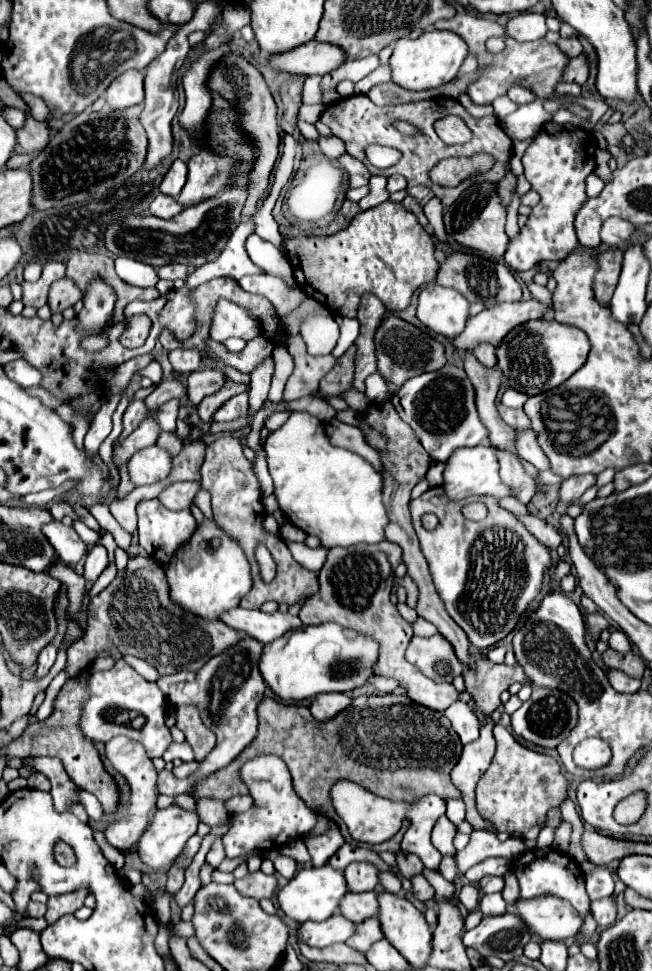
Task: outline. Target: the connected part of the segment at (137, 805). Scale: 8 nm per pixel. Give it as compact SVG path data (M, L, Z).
M118 736L118 738L108 740L108 742L106 742L106 756L108 756L108 760L114 764L114 768L116 768L122 776L126 776L126 780L130 782L130 788L132 788L130 816L120 818L120 820L108 824L108 828L106 828L106 832L104 832L104 834L106 834L106 840L108 840L114 848L126 852L126 850L130 850L130 848L140 840L140 836L144 834L144 830L146 830L148 824L150 824L150 812L156 808L156 780L158 780L158 776L156 776L156 768L154 768L154 764L152 764L152 760L148 758L144 746L142 746L140 742L136 742L136 740L128 740L126 736Z

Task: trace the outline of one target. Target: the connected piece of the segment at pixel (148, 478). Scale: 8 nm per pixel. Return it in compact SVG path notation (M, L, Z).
M148 446L140 452L136 452L128 460L128 476L134 486L144 486L144 484L154 484L158 480L164 480L170 470L172 470L172 456L154 446Z

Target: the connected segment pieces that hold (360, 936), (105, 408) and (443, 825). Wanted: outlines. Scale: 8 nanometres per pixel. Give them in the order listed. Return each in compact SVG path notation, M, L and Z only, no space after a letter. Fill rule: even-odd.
M368 918L364 920L364 924L356 924L356 932L346 940L348 946L360 950L360 952L368 952L368 948L376 942L382 940L382 928L378 918Z
M122 392L118 396L108 396L108 398L102 400L102 406L100 406L98 414L94 416L92 426L90 426L90 430L88 430L86 438L84 438L84 450L88 450L86 454L89 458L96 456L100 444L112 432L112 414L114 414L120 398L122 398Z
M440 816L434 830L432 830L432 844L442 852L442 854L450 854L454 856L456 850L454 850L454 834L456 834L456 826L446 818L446 816Z

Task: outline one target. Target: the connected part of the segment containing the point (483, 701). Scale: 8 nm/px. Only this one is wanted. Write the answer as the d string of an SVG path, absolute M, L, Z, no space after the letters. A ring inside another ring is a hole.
M488 658L476 660L474 668L468 668L462 672L466 692L474 696L474 700L480 704L480 710L490 716L502 702L500 694L514 682L526 684L526 676L522 668L516 666L506 666L506 664L494 664Z

